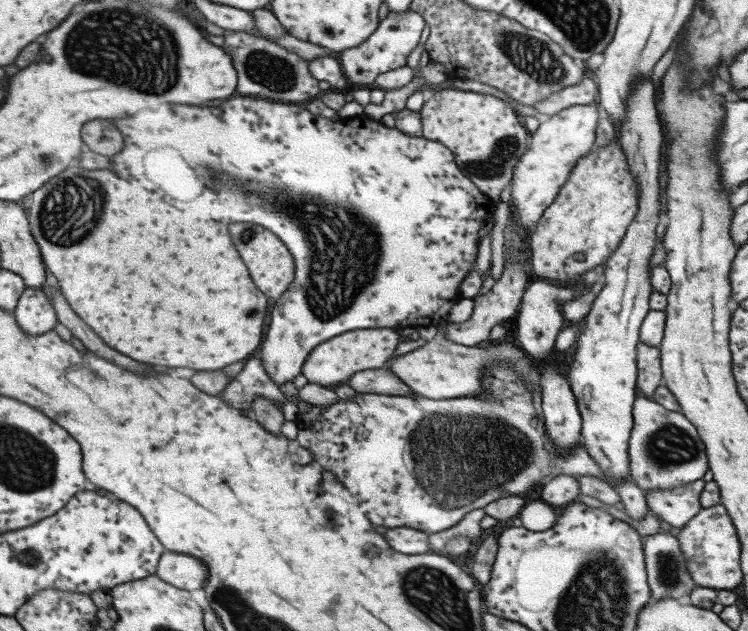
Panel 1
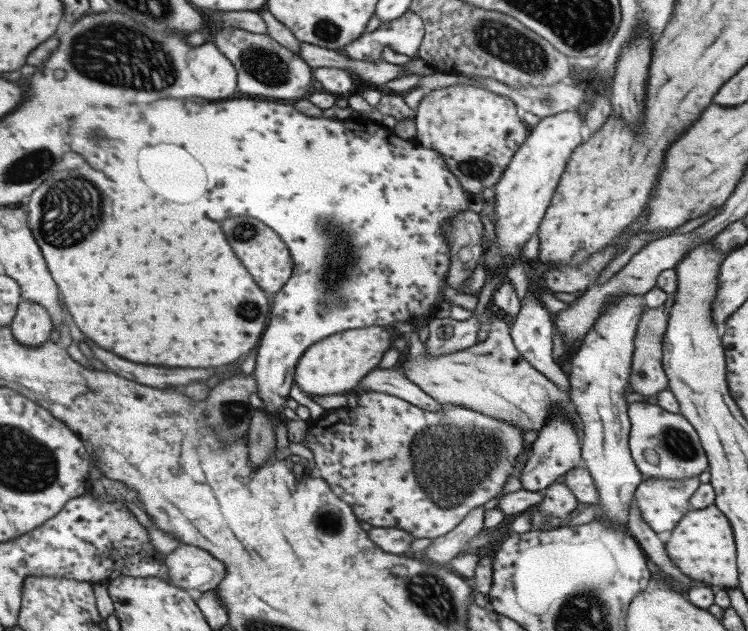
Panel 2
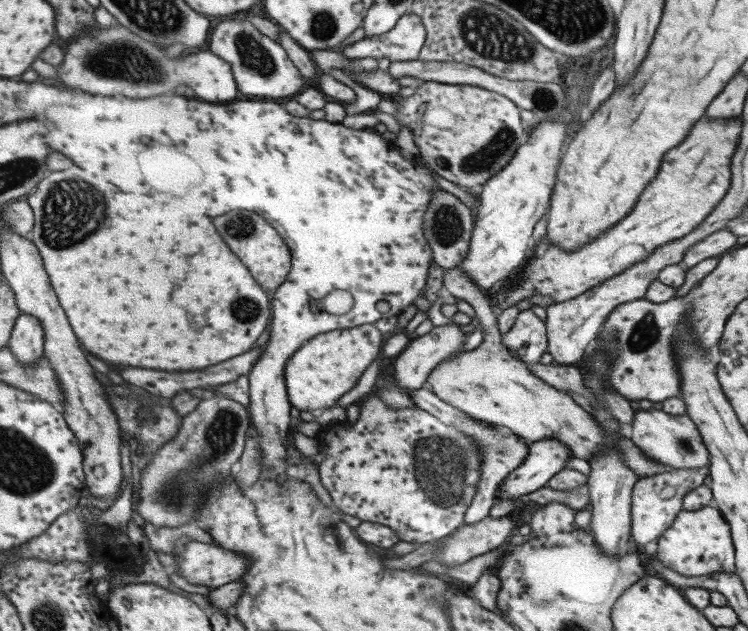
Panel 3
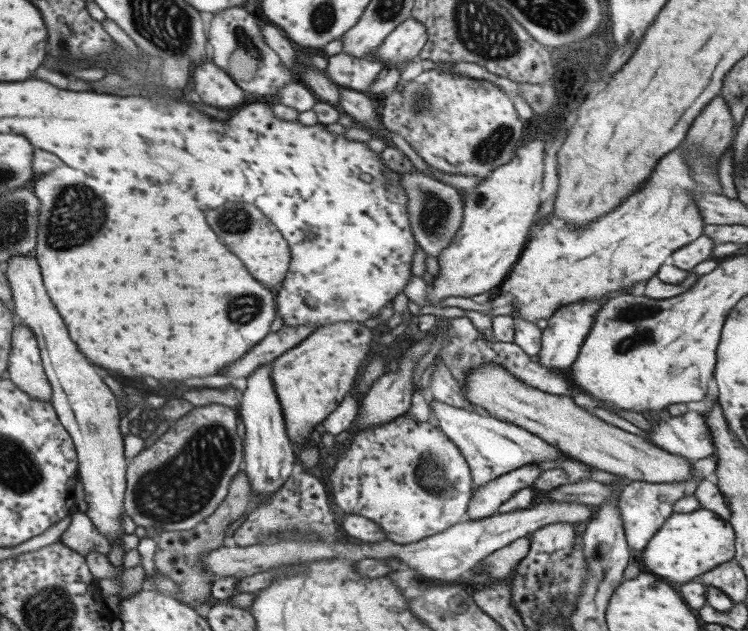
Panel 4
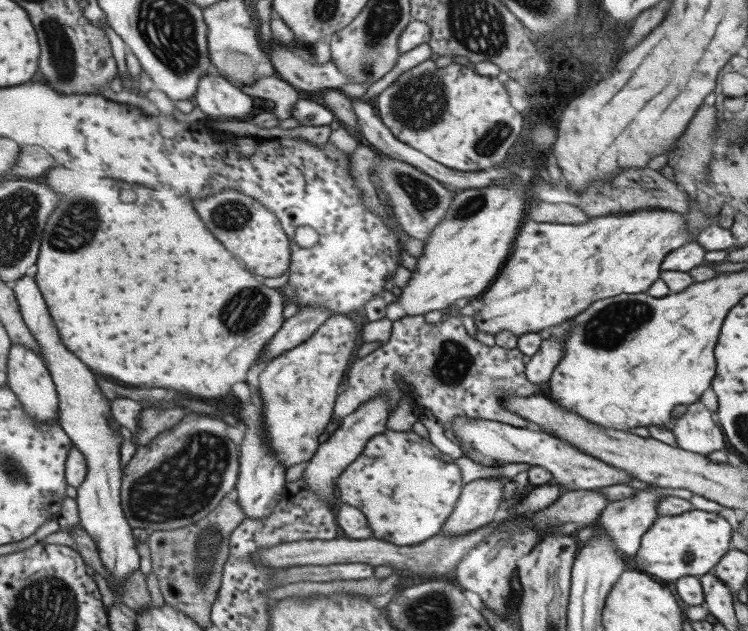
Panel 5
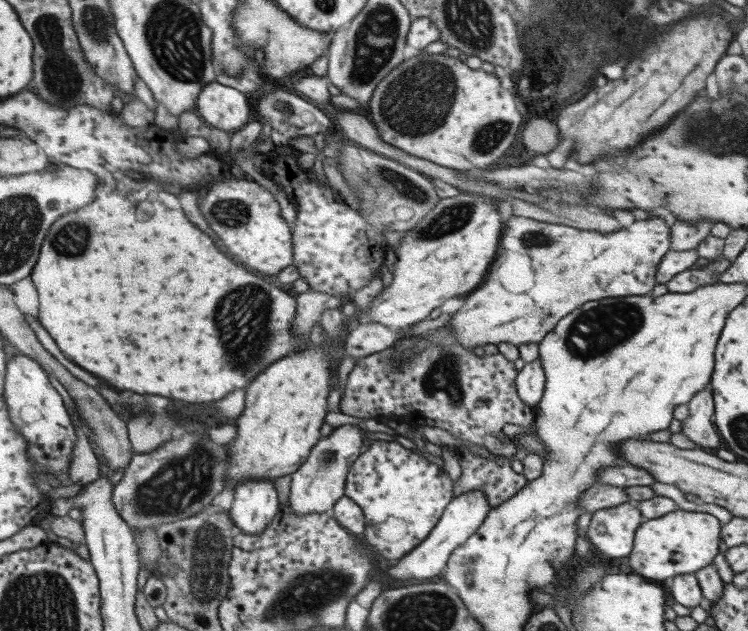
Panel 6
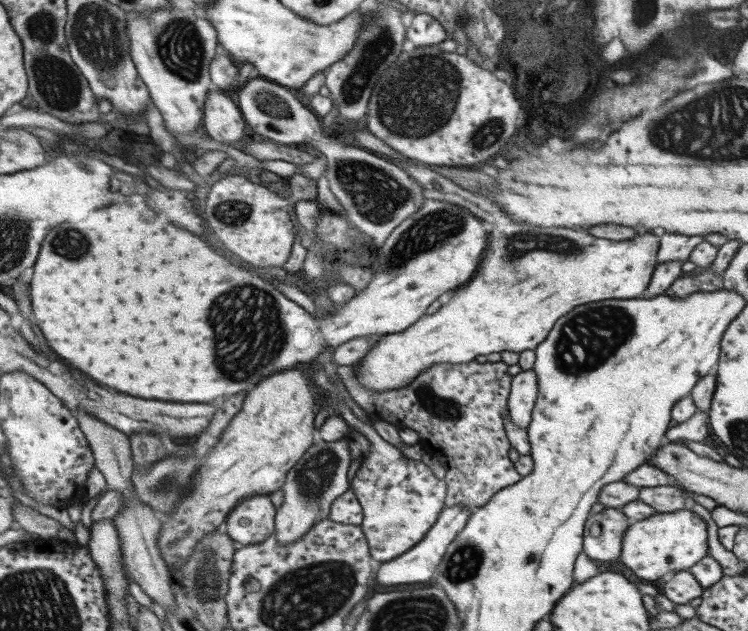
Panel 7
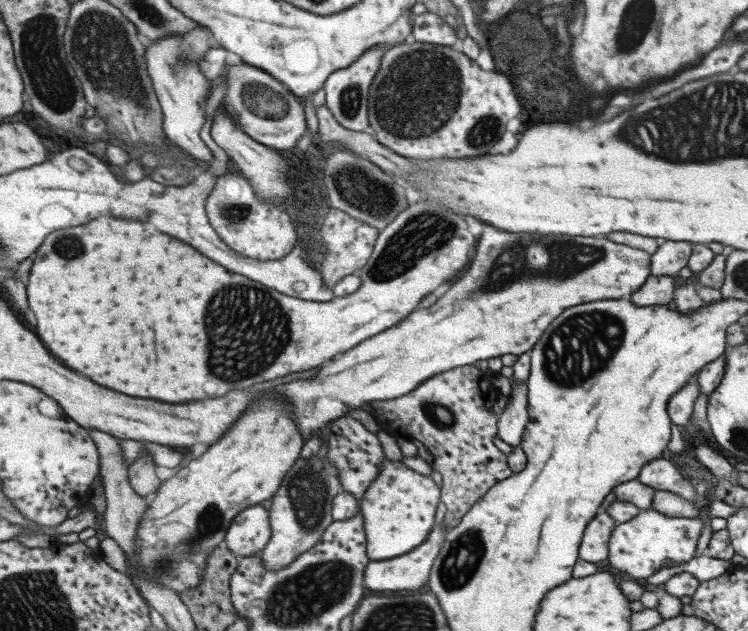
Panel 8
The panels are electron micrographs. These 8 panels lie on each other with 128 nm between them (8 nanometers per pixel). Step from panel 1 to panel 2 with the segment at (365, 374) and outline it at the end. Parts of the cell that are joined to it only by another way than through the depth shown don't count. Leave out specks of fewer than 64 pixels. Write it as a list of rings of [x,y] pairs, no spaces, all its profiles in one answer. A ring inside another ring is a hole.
[[[397,367],[391,369],[371,369],[369,374],[363,376],[363,380],[359,382],[358,391],[389,394],[389,396],[405,400],[408,404],[426,412],[439,413],[442,410],[442,406],[436,400],[425,395],[425,392],[420,390],[419,386],[412,384]]]

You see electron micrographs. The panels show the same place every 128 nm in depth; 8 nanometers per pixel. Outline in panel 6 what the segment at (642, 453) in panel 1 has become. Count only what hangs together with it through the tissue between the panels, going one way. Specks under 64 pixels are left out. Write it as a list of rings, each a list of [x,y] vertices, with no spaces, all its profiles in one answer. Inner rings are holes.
[[[699,390],[686,406],[688,416],[679,422],[680,432],[698,446],[698,449],[715,450],[719,445],[719,436],[712,424],[712,393],[709,390]]]

